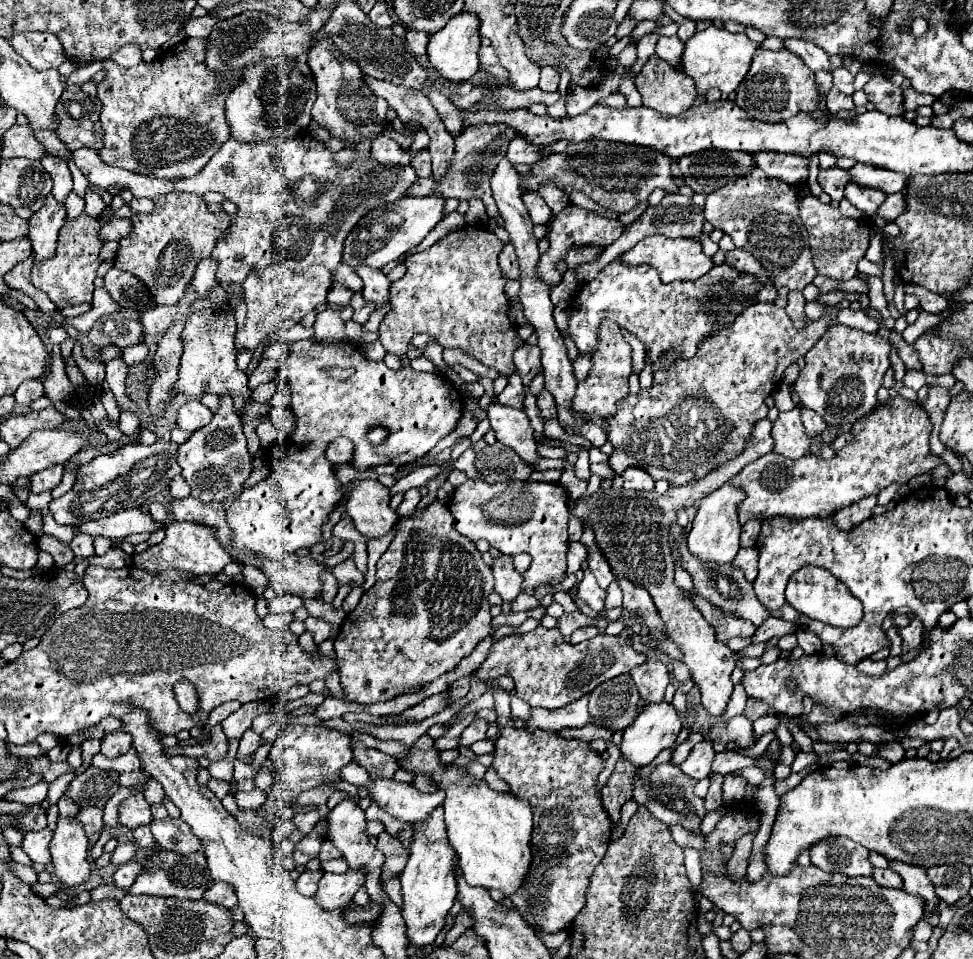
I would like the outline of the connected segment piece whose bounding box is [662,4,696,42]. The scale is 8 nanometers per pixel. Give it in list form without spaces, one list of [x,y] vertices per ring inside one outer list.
[[[664,4],[662,10],[664,10],[664,14],[668,14],[668,16],[672,18],[672,22],[676,22],[676,24],[680,26],[680,28],[678,28],[678,38],[680,38],[682,42],[686,42],[688,38],[694,36],[694,32],[696,32],[696,22],[694,22],[694,20],[680,16],[680,14],[678,14],[676,10],[672,10],[668,4]]]

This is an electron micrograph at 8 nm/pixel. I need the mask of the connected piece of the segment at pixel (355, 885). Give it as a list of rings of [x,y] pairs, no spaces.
[[[350,868],[344,874],[324,874],[318,884],[316,900],[326,910],[342,908],[352,902],[352,896],[360,886],[364,886],[364,870],[360,868]]]

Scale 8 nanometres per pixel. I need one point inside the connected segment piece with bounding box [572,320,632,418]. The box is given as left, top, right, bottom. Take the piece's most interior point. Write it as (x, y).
(607, 383)

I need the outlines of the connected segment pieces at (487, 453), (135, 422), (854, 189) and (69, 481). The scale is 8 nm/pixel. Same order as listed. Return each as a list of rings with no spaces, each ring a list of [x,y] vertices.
[[[500,442],[492,446],[484,446],[476,454],[474,466],[482,474],[482,480],[488,484],[508,482],[508,478],[524,482],[532,474],[532,468],[524,464],[520,456],[516,456],[516,452],[512,452],[510,448],[504,448]]]
[[[122,412],[118,426],[120,426],[120,430],[122,430],[124,434],[128,434],[130,438],[134,438],[134,442],[138,442],[138,440],[136,440],[136,428],[140,426],[140,420],[134,416],[134,412]]]
[[[848,184],[846,188],[846,200],[850,200],[858,210],[862,210],[868,218],[876,216],[876,208],[884,202],[886,194],[878,188],[864,188],[860,184]]]
[[[65,470],[61,483],[51,491],[52,498],[58,498],[65,494],[73,486],[76,474],[76,472]]]

